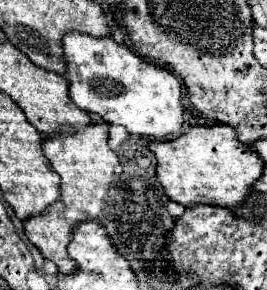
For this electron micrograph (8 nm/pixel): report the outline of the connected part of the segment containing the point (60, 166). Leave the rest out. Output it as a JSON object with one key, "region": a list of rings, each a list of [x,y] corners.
{"region":[[[104,122],[90,124],[82,130],[62,130],[56,136],[44,136],[42,142],[44,156],[62,178],[60,198],[38,216],[30,216],[28,220],[24,220],[24,232],[46,260],[52,260],[62,274],[72,274],[76,272],[76,264],[72,264],[66,252],[72,228],[78,222],[84,222],[86,218],[96,218],[102,212],[108,186],[114,178],[114,168],[118,166],[118,156],[108,146],[108,126]]]}

